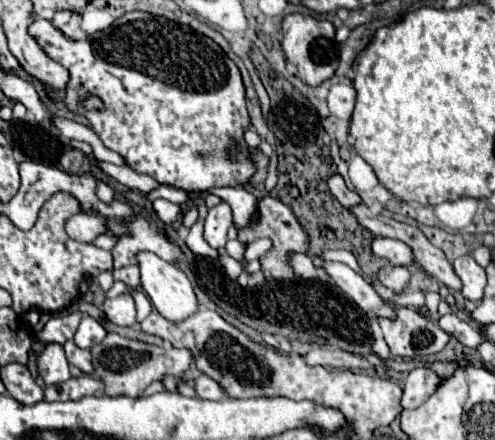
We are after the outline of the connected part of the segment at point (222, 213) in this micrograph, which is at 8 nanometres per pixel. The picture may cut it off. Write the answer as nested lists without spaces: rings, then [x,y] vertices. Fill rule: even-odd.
[[[220,202],[218,206],[210,208],[208,216],[204,220],[204,238],[206,238],[206,242],[216,250],[224,248],[224,244],[228,240],[226,234],[228,234],[230,226],[232,226],[232,208],[226,202]]]

